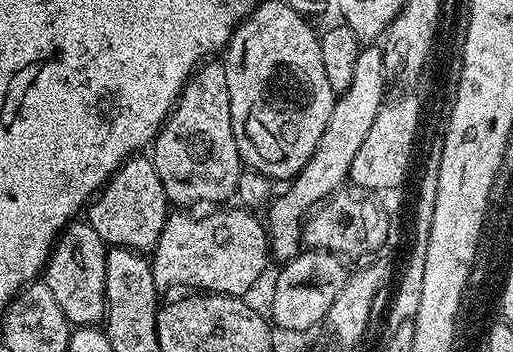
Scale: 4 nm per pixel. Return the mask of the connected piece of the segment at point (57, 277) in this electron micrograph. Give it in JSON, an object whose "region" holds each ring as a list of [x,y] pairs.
{"region":[[[85,220],[69,223],[58,237],[43,271],[52,303],[61,308],[70,325],[98,325],[106,315],[105,266],[108,245]]]}

